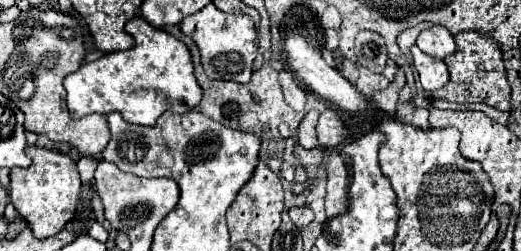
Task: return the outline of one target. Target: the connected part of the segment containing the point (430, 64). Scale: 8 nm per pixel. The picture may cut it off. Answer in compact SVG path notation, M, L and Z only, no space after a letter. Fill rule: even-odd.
M417 45L411 47L411 55L413 55L415 69L419 73L419 81L425 91L435 91L435 89L441 89L443 85L447 85L449 71L443 61L425 55Z

